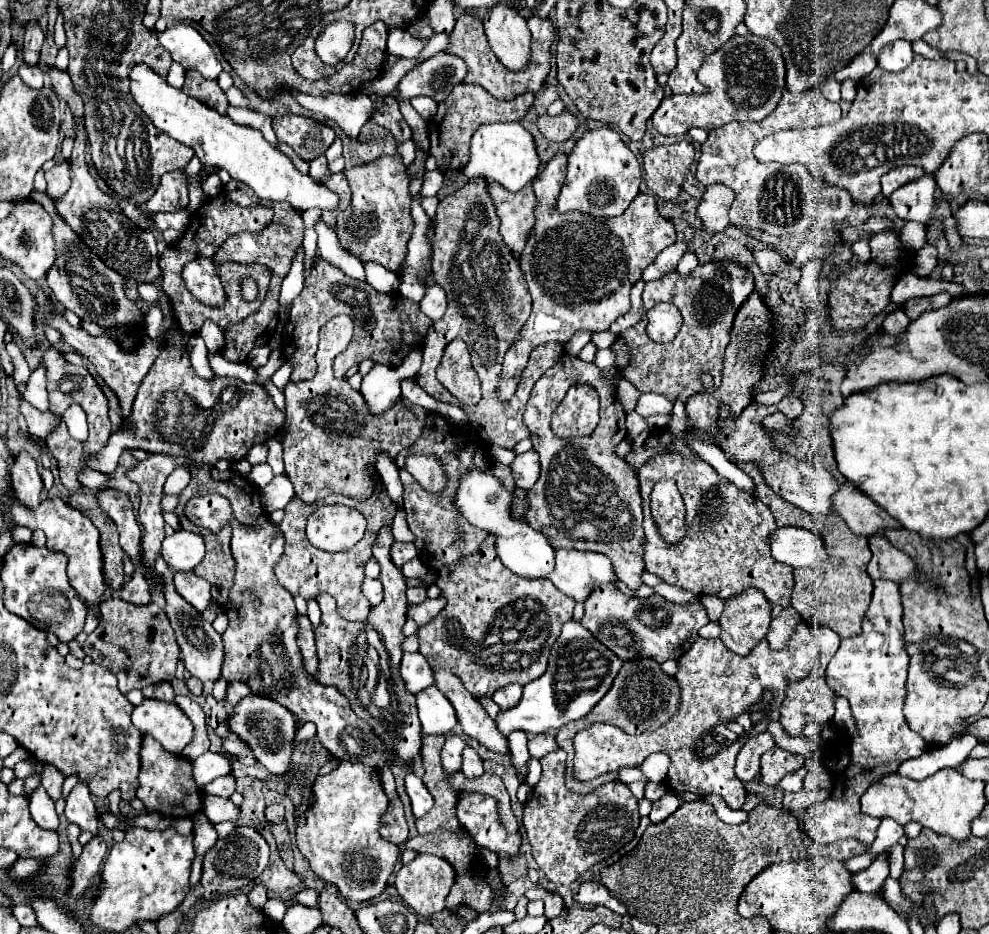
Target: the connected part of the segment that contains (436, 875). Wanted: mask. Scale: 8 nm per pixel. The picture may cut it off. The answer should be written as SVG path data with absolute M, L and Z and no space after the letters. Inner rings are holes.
M418 855L412 863L404 865L394 881L400 897L412 907L418 909L420 917L430 917L440 913L446 907L446 897L450 893L450 887L454 885L454 869L446 859L440 859L436 855Z

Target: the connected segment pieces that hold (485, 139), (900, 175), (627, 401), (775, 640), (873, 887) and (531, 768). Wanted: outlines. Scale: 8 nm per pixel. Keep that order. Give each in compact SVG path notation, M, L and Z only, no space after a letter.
M492 123L482 125L470 143L470 161L464 167L464 175L484 177L486 181L496 181L508 191L520 191L526 183L530 183L538 175L540 157L536 151L534 135L522 127L520 123Z
M908 165L908 167L896 167L892 171L888 171L884 177L882 177L882 193L888 197L892 195L898 187L918 179L924 175L924 169L922 167L916 167L916 165Z
M620 379L620 383L618 383L617 387L617 397L626 413L635 410L640 395L642 395L642 393L640 393L630 381Z
M792 607L784 609L784 611L782 611L782 615L780 615L780 617L776 617L776 619L772 621L772 627L770 627L768 635L766 635L766 639L768 639L770 647L772 647L772 649L776 649L776 651L786 649L786 647L788 647L788 643L790 643L790 637L794 635L796 625L798 625L800 621L802 621L802 619L800 619L800 615L796 615L796 611L794 611Z
M878 857L872 861L872 865L866 871L854 873L852 883L862 893L880 893L888 875L890 875L890 869L886 863L886 857Z
M532 757L528 762L528 777L526 783L530 785L530 787L534 788L541 777L541 772L542 769L539 760Z

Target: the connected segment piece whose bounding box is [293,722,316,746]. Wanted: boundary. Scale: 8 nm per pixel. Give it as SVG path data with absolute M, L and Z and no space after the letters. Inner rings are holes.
M312 722L304 723L299 731L297 732L293 746L297 746L300 742L304 740L309 740L316 734L316 726Z

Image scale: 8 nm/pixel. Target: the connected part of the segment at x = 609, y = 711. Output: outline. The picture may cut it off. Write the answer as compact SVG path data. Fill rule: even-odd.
M642 657L642 659L634 659L634 661L624 661L620 673L616 675L616 679L614 679L610 691L604 695L604 699L600 699L600 703L586 717L582 717L578 721L572 721L572 723L566 723L564 727L560 727L560 731L556 735L558 747L564 749L567 754L565 771L566 787L570 791L574 791L574 793L586 795L586 793L596 791L602 783L618 779L618 771L614 771L606 773L602 777L596 777L596 779L592 779L588 783L574 781L574 777L572 777L574 759L572 737L580 729L588 727L590 723L602 721L602 723L612 723L612 725L620 727L624 733L630 733L630 735L644 733L644 731L656 731L658 727L662 727L664 723L668 723L668 719L672 719L672 715L678 713L678 707L680 707L680 685L678 685L678 681L672 675L666 675L662 671L662 665L656 659Z

